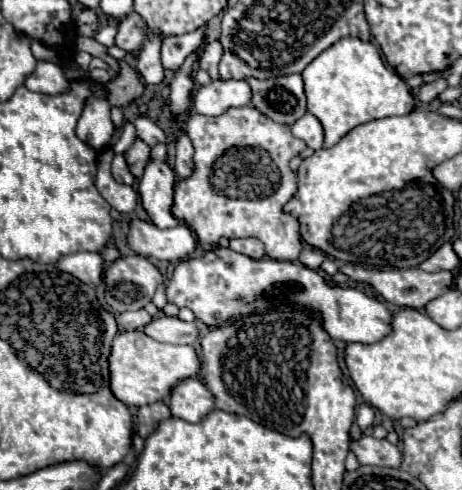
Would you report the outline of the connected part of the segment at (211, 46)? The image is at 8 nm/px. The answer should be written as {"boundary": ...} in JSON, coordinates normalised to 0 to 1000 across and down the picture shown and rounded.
{"boundary":[[[468,78],[468,82],[450,82],[429,114],[429,139],[433,143],[446,143],[459,159],[472,155],[472,131],[481,122],[481,110],[485,110],[485,94],[481,86]]]}

